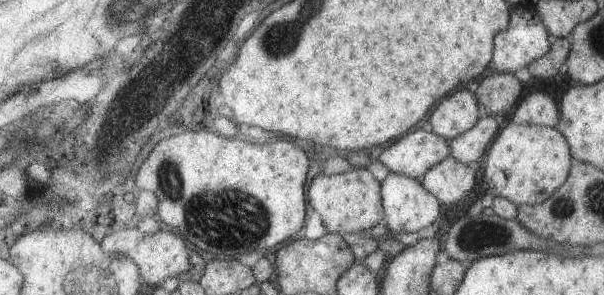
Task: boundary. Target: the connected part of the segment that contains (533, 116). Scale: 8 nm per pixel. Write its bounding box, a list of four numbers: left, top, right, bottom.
[512,92,560,129]

